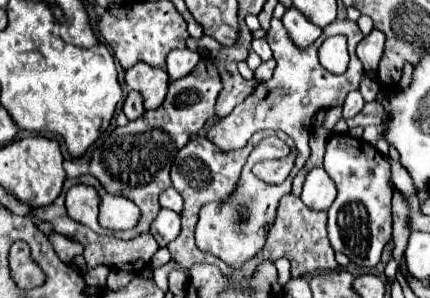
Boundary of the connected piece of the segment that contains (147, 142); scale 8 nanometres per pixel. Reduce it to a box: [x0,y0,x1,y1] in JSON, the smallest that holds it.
[88,57,222,235]

